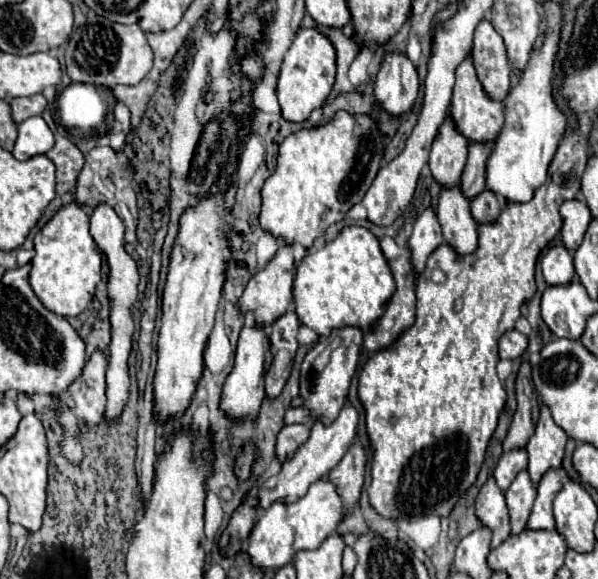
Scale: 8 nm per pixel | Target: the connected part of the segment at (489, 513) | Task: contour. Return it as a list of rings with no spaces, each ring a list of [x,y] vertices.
[[[488,477],[476,497],[476,515],[484,527],[492,529],[492,549],[496,549],[510,535],[510,517],[504,493],[494,477]]]

